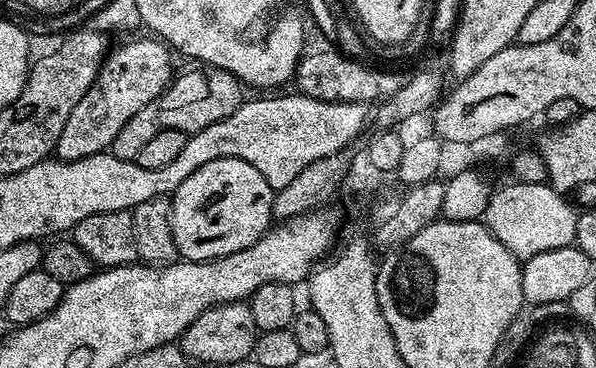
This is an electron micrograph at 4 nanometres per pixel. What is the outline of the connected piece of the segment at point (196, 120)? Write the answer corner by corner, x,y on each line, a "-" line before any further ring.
209,68
201,70
205,72
185,72
176,77
159,98
147,102
135,118
119,130
111,149
114,156
124,160
136,160
139,150
143,150
144,144
150,138
155,138
159,130
179,130
186,134
192,134
219,122
225,116
235,114
235,110
243,103
243,85
236,76
230,72
224,72
222,68

